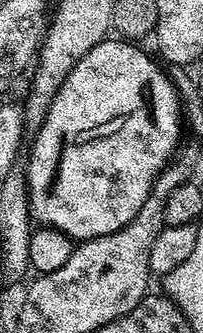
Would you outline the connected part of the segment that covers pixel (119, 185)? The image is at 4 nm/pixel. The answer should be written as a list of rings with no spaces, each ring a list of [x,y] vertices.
[[[105,40],[101,44],[97,44],[92,50],[85,52],[85,56],[81,56],[81,60],[77,60],[73,72],[69,72],[69,76],[65,78],[65,84],[61,84],[61,88],[57,92],[57,96],[41,124],[41,128],[34,131],[33,138],[35,138],[35,143],[31,146],[31,155],[28,156],[27,162],[25,161],[27,198],[31,202],[32,219],[40,227],[52,226],[53,229],[60,230],[62,234],[69,236],[76,243],[88,242],[88,240],[97,236],[109,236],[138,216],[141,212],[141,204],[145,204],[145,200],[149,196],[151,185],[155,183],[159,173],[167,167],[167,163],[176,157],[177,151],[181,146],[179,133],[185,130],[179,94],[168,76],[168,71],[154,57],[151,59],[145,51],[138,50],[135,47],[138,45],[132,44],[127,40],[111,41]]]

